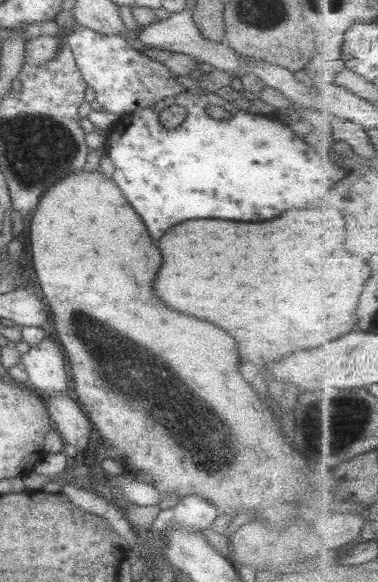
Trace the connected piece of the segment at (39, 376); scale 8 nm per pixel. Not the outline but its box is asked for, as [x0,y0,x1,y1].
[22,338,69,394]

